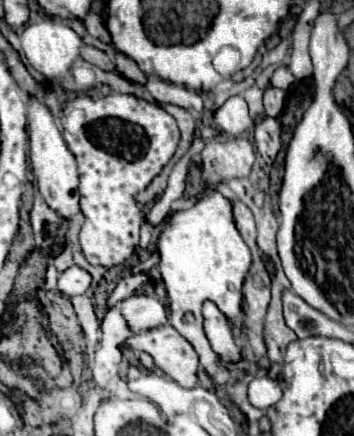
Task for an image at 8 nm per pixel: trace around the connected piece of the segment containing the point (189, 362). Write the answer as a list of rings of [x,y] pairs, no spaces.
[[[171,324],[135,334],[125,344],[135,352],[149,354],[155,366],[183,388],[193,388],[197,384],[195,372],[199,358],[193,346]]]

